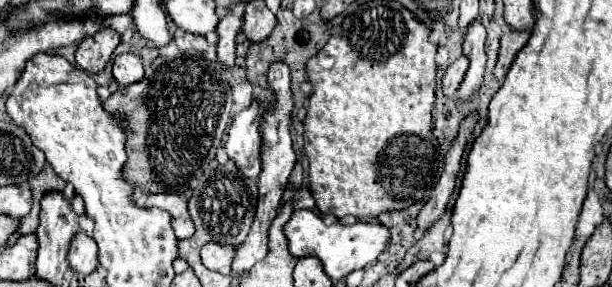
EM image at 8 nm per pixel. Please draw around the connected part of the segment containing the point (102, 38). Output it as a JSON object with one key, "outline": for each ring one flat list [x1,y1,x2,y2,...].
{"outline":[[102,28,96,36,86,36,76,50,76,64,86,72,102,72,114,48,120,44,120,34,112,28]]}

